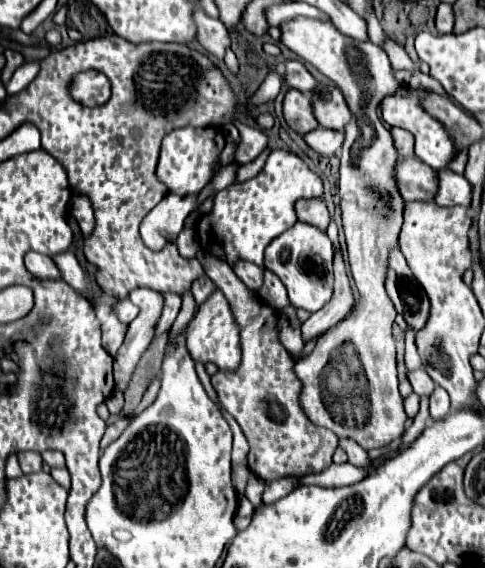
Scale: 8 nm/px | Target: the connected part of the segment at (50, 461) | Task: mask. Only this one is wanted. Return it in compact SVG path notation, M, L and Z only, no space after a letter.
M46 450L42 452L42 458L48 466L54 466L54 468L64 468L64 456L56 450Z

